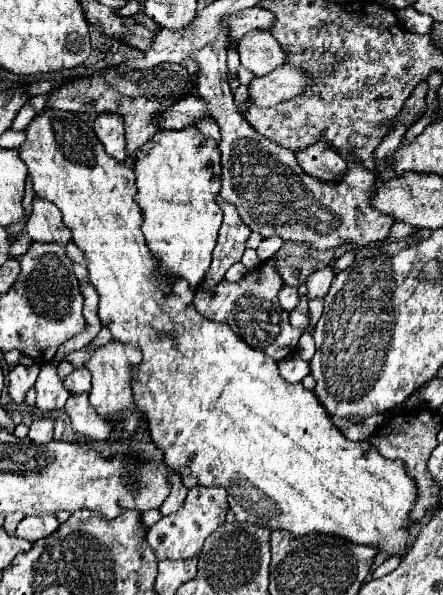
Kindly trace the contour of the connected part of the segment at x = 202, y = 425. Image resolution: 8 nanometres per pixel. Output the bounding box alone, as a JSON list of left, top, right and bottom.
[18,109,416,553]

